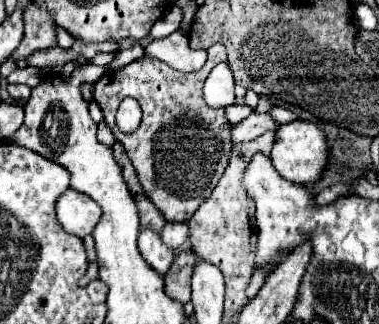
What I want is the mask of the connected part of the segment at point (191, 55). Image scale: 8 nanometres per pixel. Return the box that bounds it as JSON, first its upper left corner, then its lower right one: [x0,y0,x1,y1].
[145,33,207,71]

